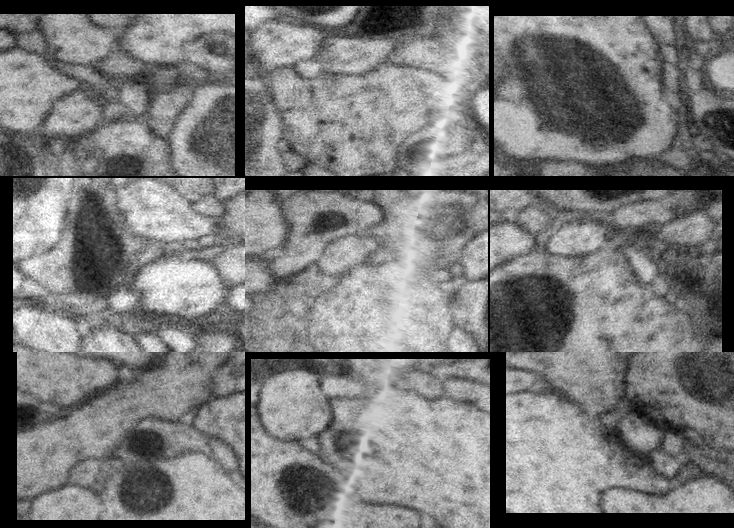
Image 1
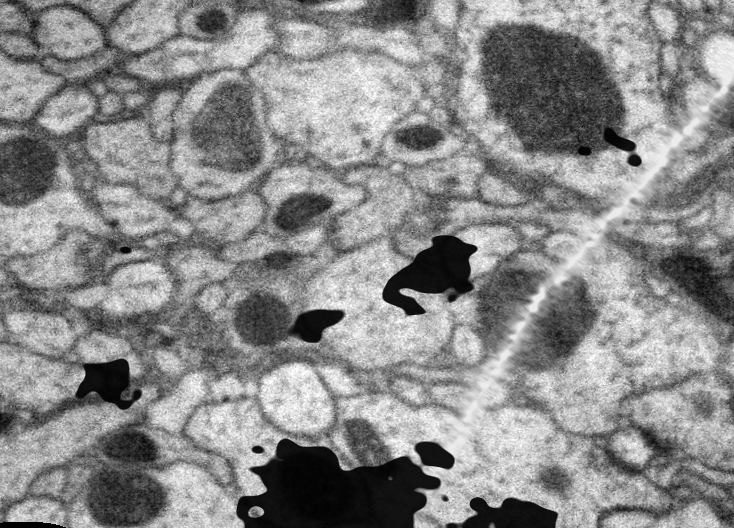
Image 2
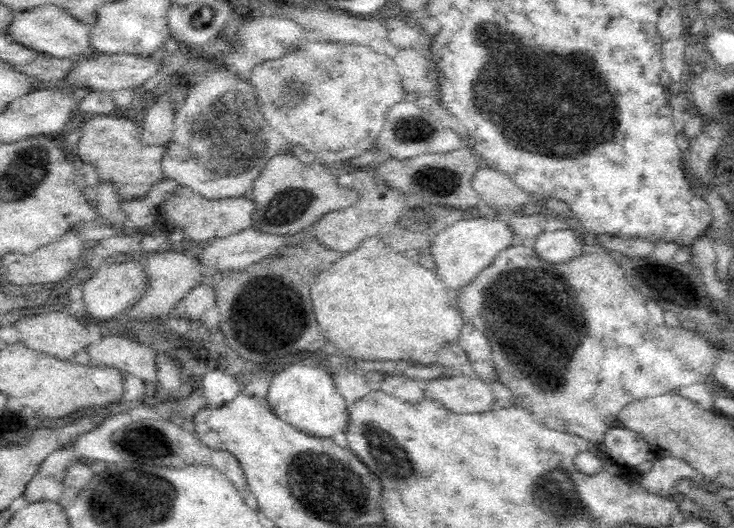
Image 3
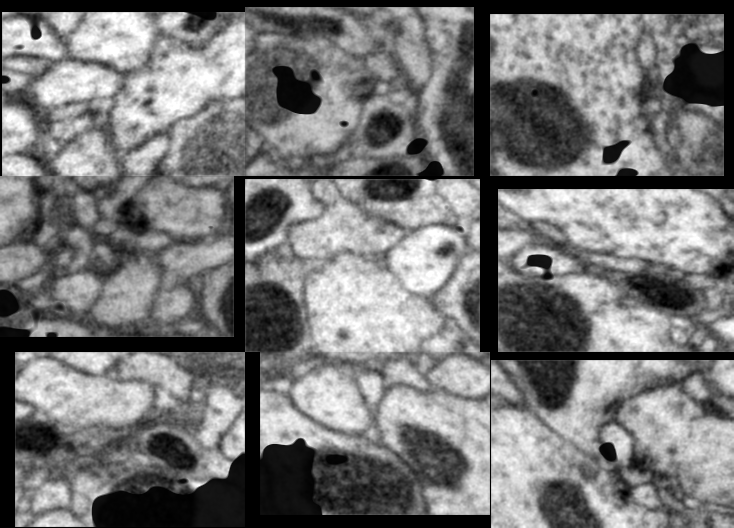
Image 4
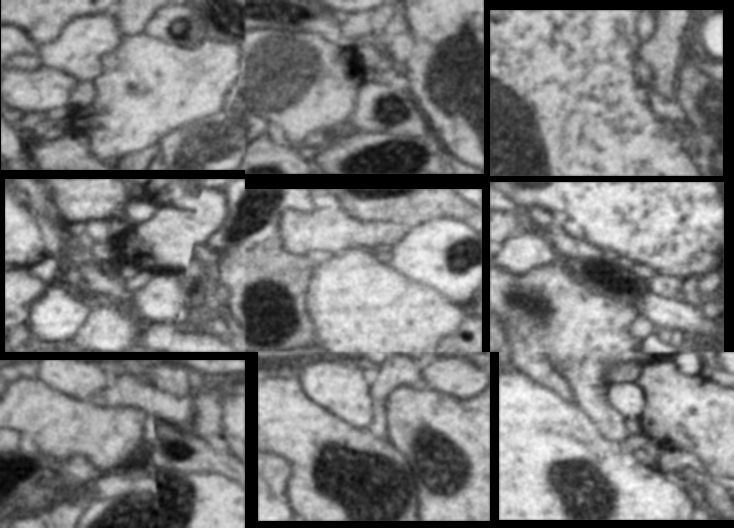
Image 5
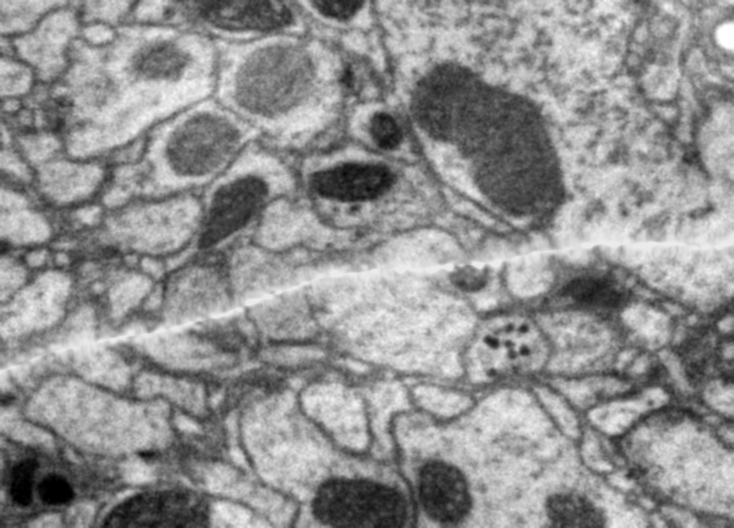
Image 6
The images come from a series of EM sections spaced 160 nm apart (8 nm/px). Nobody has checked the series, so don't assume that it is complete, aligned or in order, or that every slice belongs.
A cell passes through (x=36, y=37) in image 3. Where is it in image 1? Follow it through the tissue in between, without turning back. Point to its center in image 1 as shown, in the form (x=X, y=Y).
(x=72, y=37)

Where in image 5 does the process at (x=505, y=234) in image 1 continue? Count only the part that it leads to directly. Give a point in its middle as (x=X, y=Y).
(x=450, y=255)

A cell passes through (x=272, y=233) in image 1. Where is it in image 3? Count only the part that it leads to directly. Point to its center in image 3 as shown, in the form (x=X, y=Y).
(x=199, y=218)

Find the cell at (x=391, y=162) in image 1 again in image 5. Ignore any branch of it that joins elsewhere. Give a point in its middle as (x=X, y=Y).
(x=298, y=79)

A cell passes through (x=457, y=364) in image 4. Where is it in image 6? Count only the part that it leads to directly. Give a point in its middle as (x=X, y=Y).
(x=444, y=403)

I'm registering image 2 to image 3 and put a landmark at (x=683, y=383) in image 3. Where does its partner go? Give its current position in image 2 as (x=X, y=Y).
(x=687, y=378)

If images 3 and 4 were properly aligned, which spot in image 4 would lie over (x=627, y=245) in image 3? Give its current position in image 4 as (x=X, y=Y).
(x=640, y=257)

